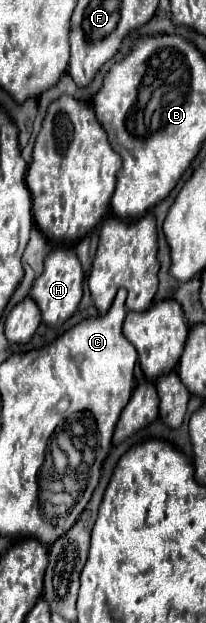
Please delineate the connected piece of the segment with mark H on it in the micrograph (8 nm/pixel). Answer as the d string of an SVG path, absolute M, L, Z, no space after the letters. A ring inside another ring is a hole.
M58 247L46 257L44 271L34 281L34 287L32 287L32 299L38 303L38 307L42 311L42 323L44 325L60 327L66 319L72 317L72 313L76 311L76 307L82 299L82 281L84 281L82 265L80 265L80 261L72 249Z

